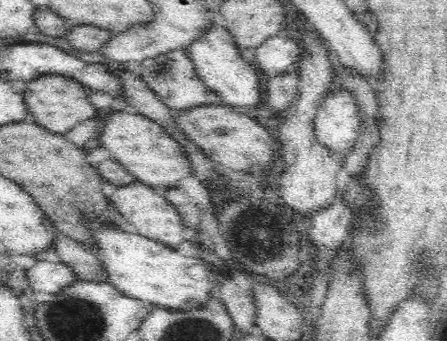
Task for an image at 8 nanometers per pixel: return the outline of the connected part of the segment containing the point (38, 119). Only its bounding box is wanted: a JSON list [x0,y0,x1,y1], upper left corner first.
[22,74,96,135]

